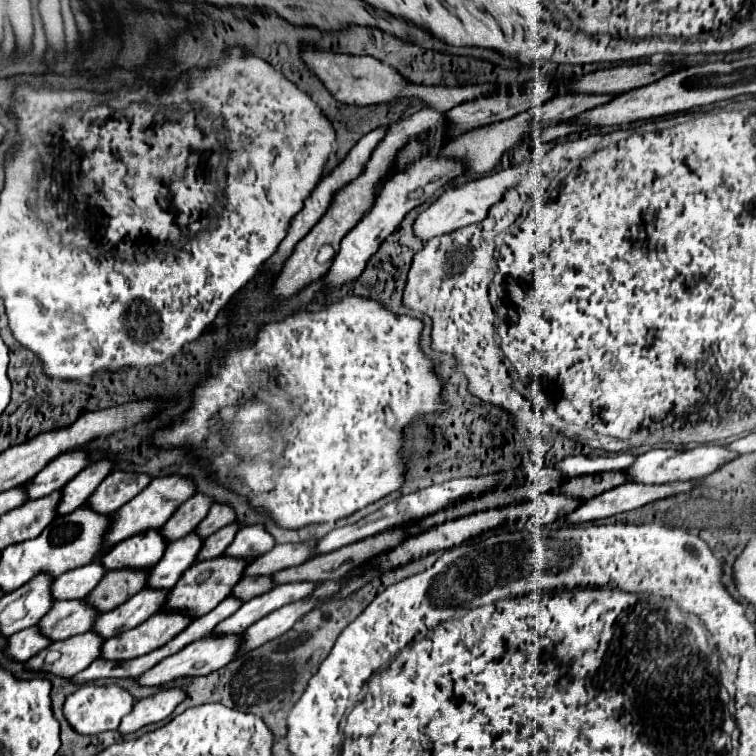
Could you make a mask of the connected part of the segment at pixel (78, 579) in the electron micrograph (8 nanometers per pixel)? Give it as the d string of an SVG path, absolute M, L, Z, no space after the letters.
M88 563L86 567L78 567L74 571L68 571L66 575L60 575L52 581L52 599L64 601L64 599L84 599L104 577L106 569L100 563Z

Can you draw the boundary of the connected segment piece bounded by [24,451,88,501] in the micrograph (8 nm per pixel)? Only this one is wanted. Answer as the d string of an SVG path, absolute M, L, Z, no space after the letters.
M84 451L64 453L50 461L32 481L24 485L28 501L42 499L58 489L62 489L74 475L78 475L88 465L88 455Z

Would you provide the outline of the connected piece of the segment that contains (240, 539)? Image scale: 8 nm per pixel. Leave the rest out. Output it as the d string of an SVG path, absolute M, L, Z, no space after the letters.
M252 525L236 533L232 545L228 545L224 555L234 557L234 559L254 559L254 557L264 555L272 547L274 547L272 535L266 533L262 525Z

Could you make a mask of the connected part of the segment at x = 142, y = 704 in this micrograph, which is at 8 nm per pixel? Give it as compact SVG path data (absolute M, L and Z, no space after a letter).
M162 689L156 695L138 701L132 707L130 715L126 715L122 719L122 723L118 725L118 733L120 735L136 733L138 729L142 729L146 725L166 719L184 697L186 697L186 693L180 689Z

